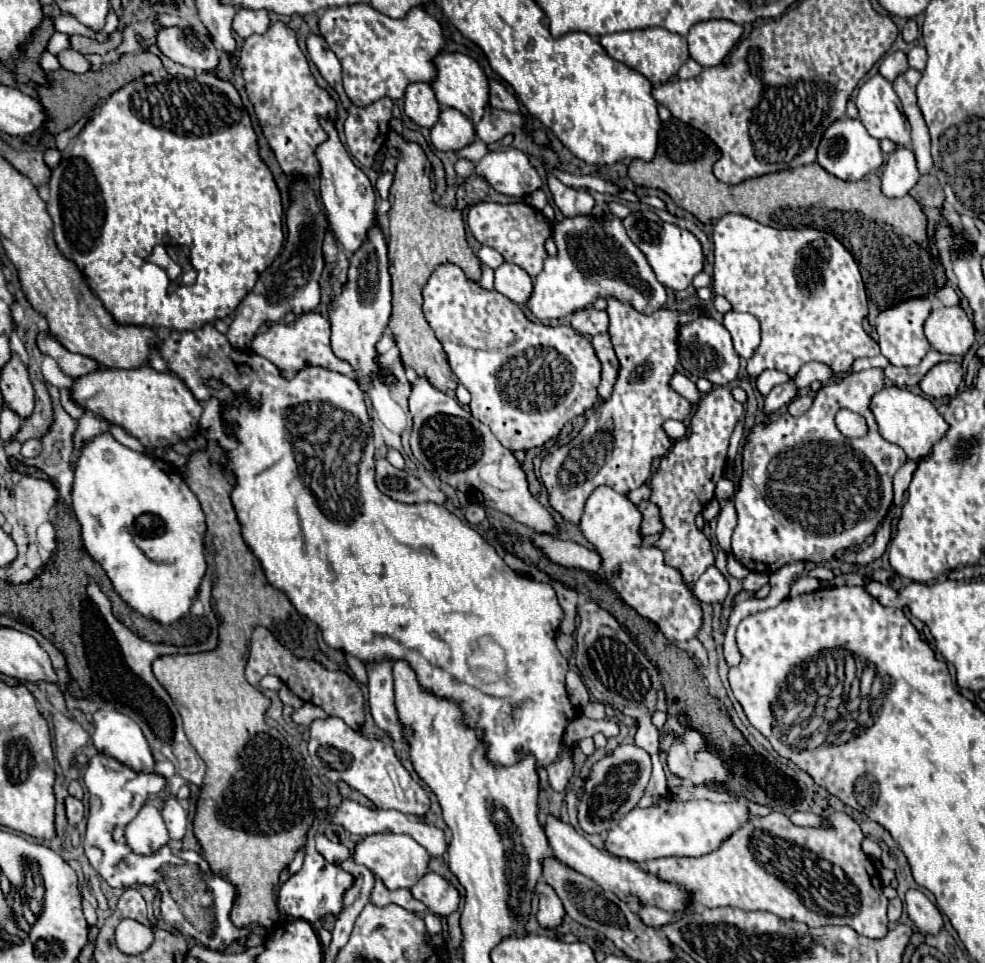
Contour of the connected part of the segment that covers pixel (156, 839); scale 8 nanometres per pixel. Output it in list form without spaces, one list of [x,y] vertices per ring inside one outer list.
[[[143,805],[139,815],[129,823],[125,837],[135,853],[147,855],[169,841],[169,831],[159,809],[155,809],[153,805]]]

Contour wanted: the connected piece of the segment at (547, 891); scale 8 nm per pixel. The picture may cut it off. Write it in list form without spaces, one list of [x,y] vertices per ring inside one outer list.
[[[539,879],[535,885],[535,895],[539,897],[539,911],[537,911],[539,925],[545,929],[557,927],[565,915],[565,909],[555,891],[543,879]]]

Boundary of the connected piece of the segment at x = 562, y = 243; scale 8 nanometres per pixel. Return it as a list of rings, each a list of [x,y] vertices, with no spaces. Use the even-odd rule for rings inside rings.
[[[617,215],[565,217],[553,227],[553,241],[557,245],[557,255],[545,259],[545,267],[535,277],[535,289],[527,303],[537,319],[559,319],[591,307],[599,297],[615,297],[645,315],[651,315],[665,305],[665,287],[657,281],[647,257],[627,237]]]

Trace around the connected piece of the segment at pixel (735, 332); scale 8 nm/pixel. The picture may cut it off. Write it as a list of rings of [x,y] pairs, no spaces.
[[[729,311],[723,319],[723,325],[731,333],[733,345],[735,345],[735,351],[739,353],[739,357],[751,359],[761,343],[759,321],[751,313]]]

